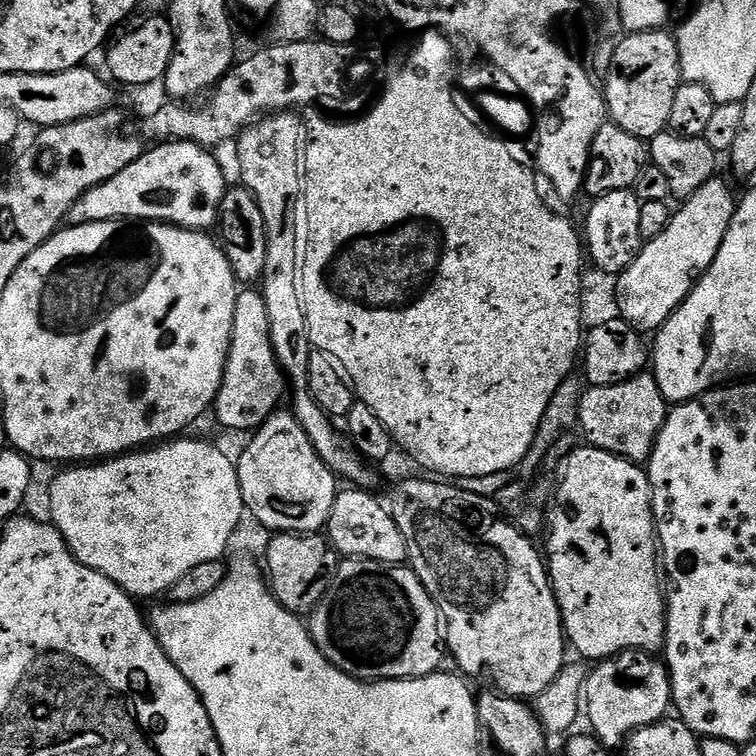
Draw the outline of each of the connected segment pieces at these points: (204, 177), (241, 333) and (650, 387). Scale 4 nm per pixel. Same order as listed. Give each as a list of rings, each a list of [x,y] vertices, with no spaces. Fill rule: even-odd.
[[[189,140],[160,142],[153,148],[156,148],[153,152],[152,149],[144,151],[137,160],[130,162],[130,166],[126,166],[126,170],[114,174],[114,178],[106,178],[106,182],[86,190],[86,194],[82,194],[82,198],[78,198],[78,202],[74,202],[74,206],[68,212],[67,223],[74,225],[107,220],[131,220],[173,224],[175,228],[192,228],[196,232],[215,229],[219,204],[226,191],[224,172],[220,169],[219,162],[212,157],[215,155],[201,144]]]
[[[248,286],[237,291],[234,302],[234,326],[232,327],[232,341],[228,351],[228,361],[224,367],[224,377],[222,386],[216,395],[214,413],[216,420],[224,428],[229,428],[232,432],[251,433],[266,422],[273,412],[281,407],[280,399],[286,396],[286,381],[284,372],[278,366],[274,346],[270,342],[270,314],[266,314],[266,302],[263,291],[255,287]]]
[[[645,370],[614,386],[589,387],[580,398],[578,428],[584,431],[588,439],[585,441],[591,447],[643,465],[652,455],[669,411],[669,401],[665,400],[655,375]]]

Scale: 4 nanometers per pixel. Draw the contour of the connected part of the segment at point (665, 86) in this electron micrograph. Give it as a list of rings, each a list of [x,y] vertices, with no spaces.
[[[629,31],[614,50],[610,70],[603,77],[602,91],[608,106],[611,123],[618,125],[626,134],[651,142],[666,131],[670,122],[670,109],[674,94],[682,83],[680,75],[680,47],[671,31]]]

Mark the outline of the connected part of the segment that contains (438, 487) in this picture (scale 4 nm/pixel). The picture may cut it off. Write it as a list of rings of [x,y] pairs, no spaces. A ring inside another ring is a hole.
[[[424,479],[428,480],[404,480],[394,485],[390,511],[402,538],[406,538],[407,563],[440,612],[447,651],[458,660],[465,677],[485,676],[501,696],[527,701],[542,694],[564,669],[566,637],[541,553],[539,556],[532,545],[535,543],[502,515],[495,499],[468,493],[452,482]]]

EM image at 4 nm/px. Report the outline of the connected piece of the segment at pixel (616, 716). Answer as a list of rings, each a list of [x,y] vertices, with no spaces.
[[[619,652],[607,660],[601,660],[596,668],[587,673],[584,681],[583,707],[586,709],[586,720],[593,736],[604,744],[605,748],[620,750],[625,747],[628,737],[632,736],[639,728],[657,724],[665,719],[673,707],[672,680],[668,676],[668,665],[663,659],[657,658],[650,652]]]

